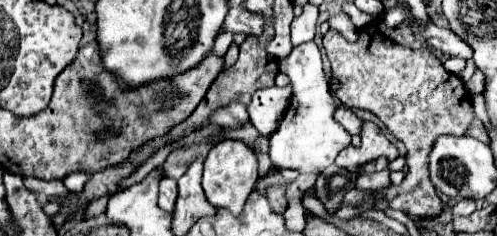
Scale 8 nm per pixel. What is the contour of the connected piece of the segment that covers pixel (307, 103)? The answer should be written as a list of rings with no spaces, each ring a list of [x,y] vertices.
[[[308,41],[294,47],[292,53],[280,61],[280,71],[290,77],[294,95],[284,119],[280,121],[278,129],[270,135],[268,155],[272,163],[280,169],[298,169],[300,173],[324,171],[328,165],[334,163],[336,155],[346,145],[350,145],[350,133],[346,133],[344,127],[332,119],[336,103],[334,95],[330,93],[328,79],[322,73],[318,45],[314,41]]]

